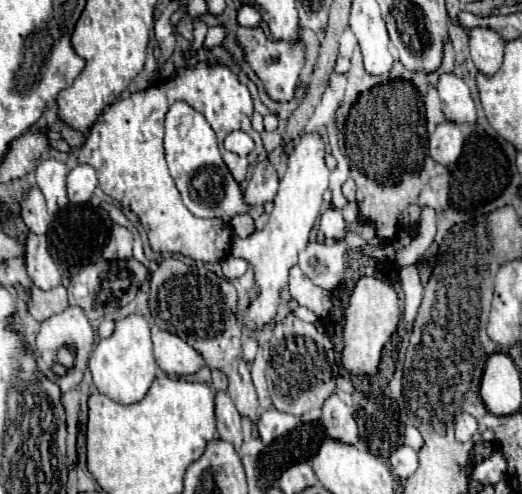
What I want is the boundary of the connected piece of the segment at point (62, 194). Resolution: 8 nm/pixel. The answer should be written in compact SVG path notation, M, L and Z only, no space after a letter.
M51 158L37 166L37 186L47 200L49 214L55 214L59 208L63 209L63 206L69 204L65 178L67 178L67 166L61 160Z

